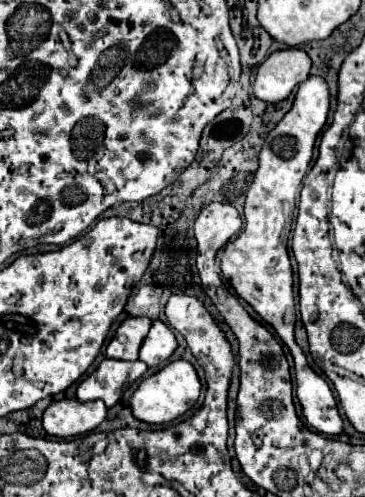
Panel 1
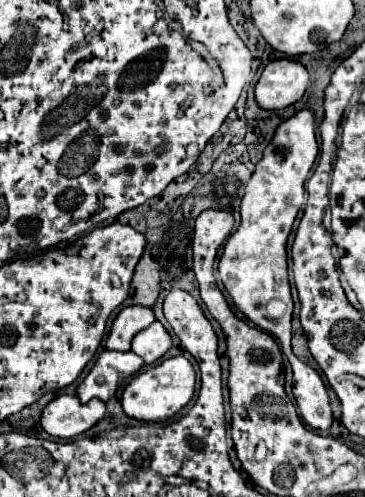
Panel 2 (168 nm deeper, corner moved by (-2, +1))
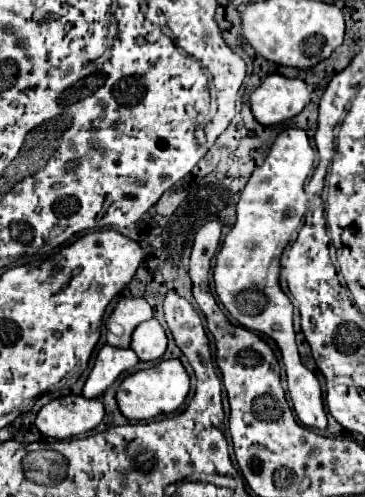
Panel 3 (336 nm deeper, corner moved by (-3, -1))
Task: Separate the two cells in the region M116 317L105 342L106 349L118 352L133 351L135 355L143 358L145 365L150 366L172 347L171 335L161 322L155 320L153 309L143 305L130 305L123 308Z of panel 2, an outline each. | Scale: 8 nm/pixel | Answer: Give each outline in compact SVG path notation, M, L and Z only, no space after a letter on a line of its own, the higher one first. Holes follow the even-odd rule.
M143 305L127 306L116 317L106 339L105 347L118 352L131 351L135 334L151 326L156 319L153 309Z
M155 320L133 337L131 351L143 358L144 364L153 365L172 347L171 335L161 322Z

